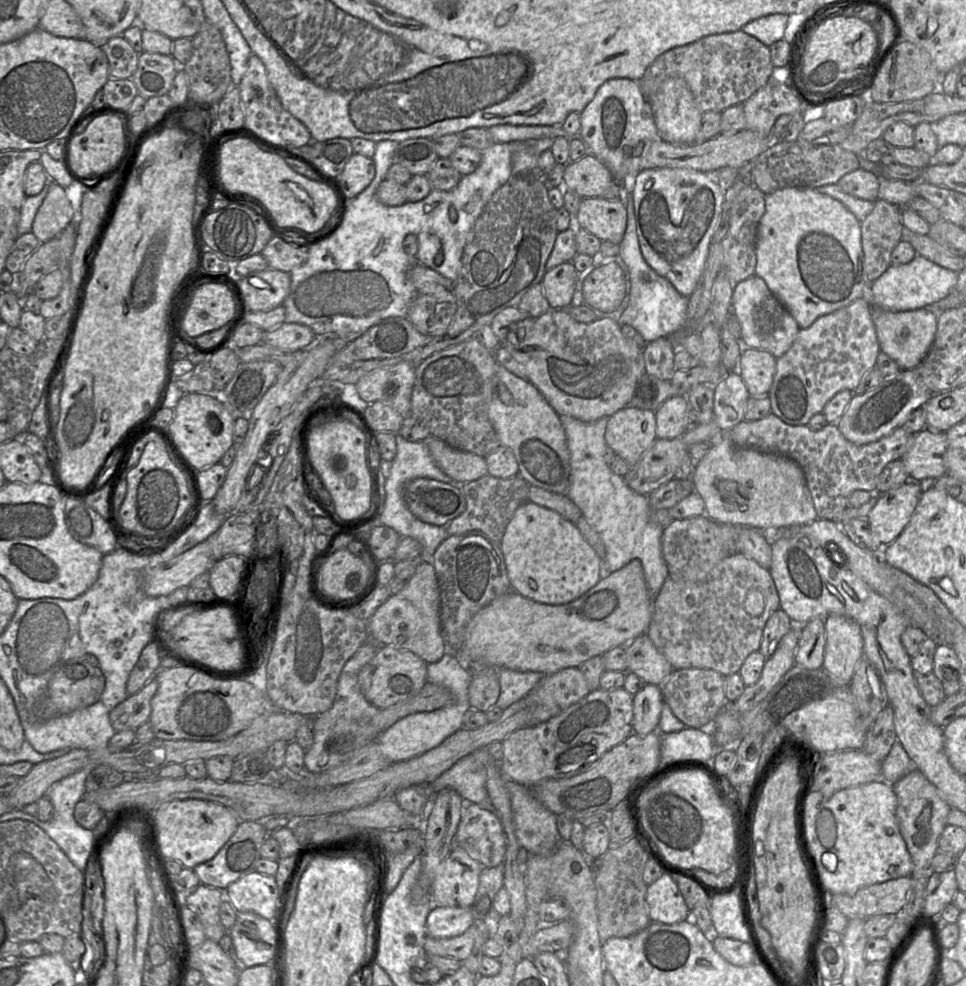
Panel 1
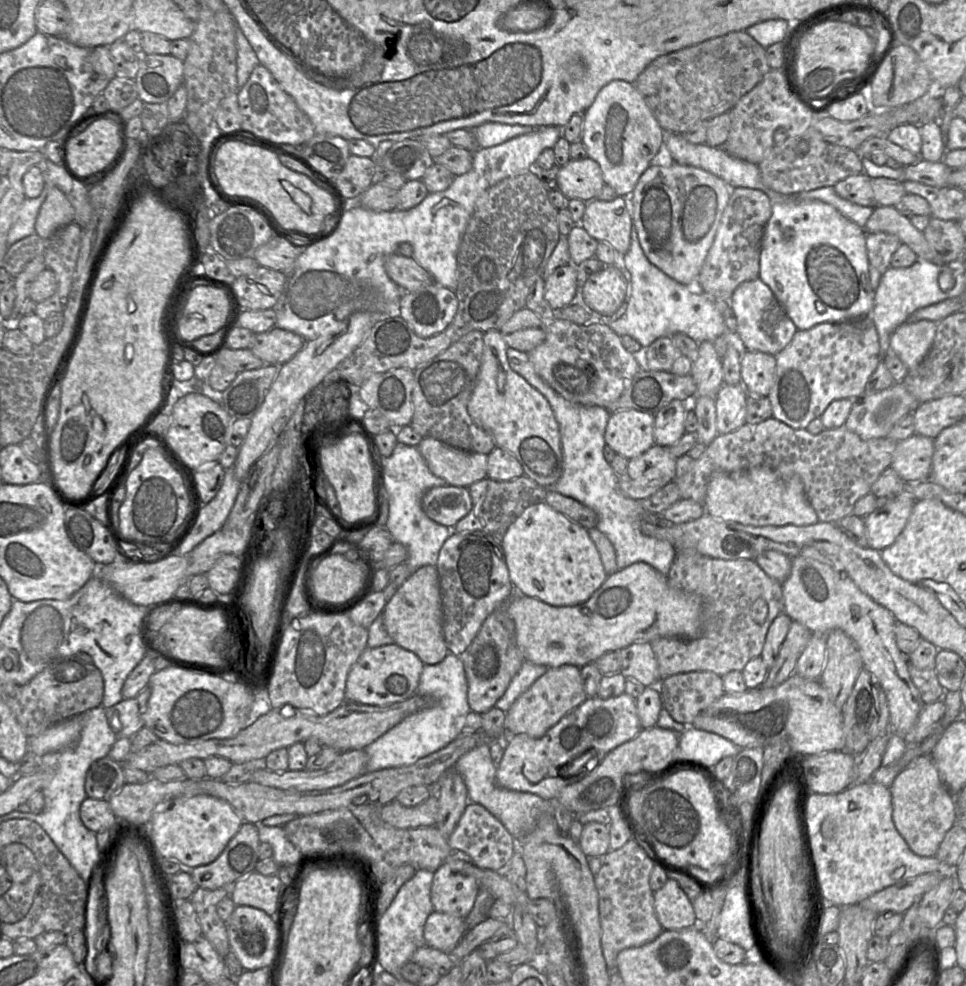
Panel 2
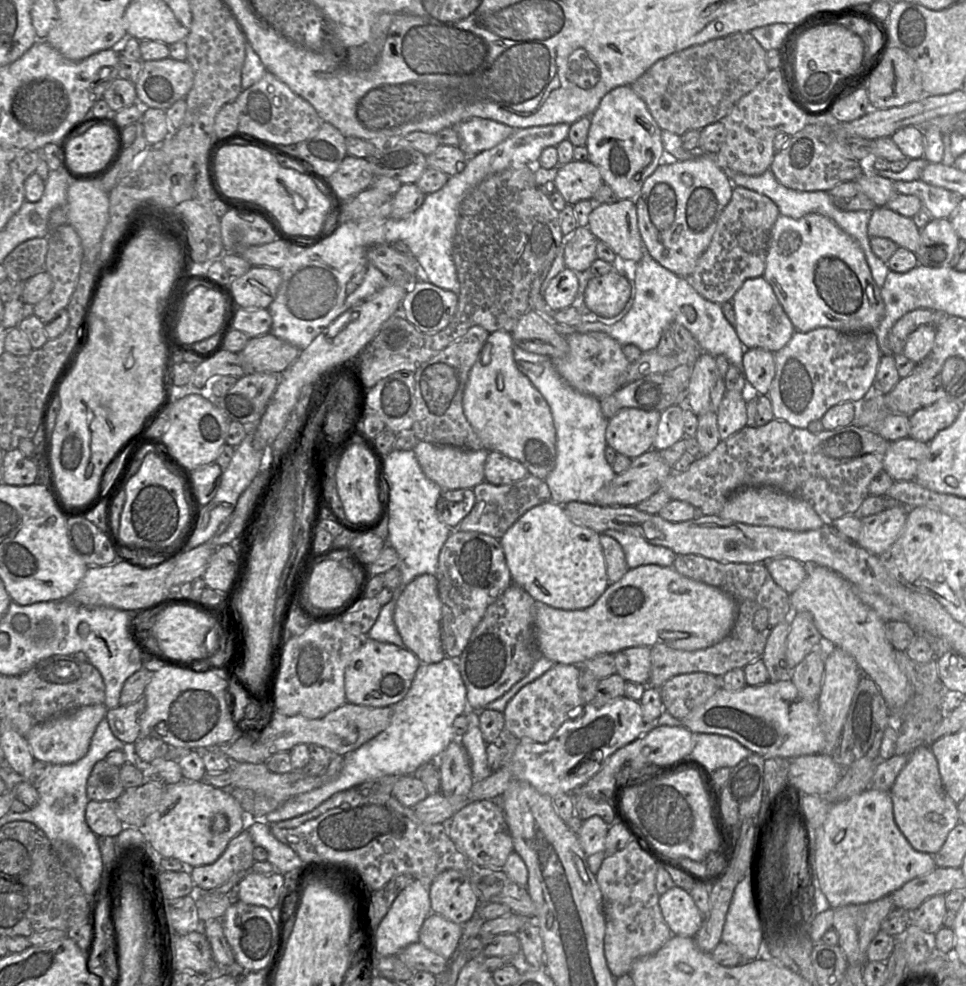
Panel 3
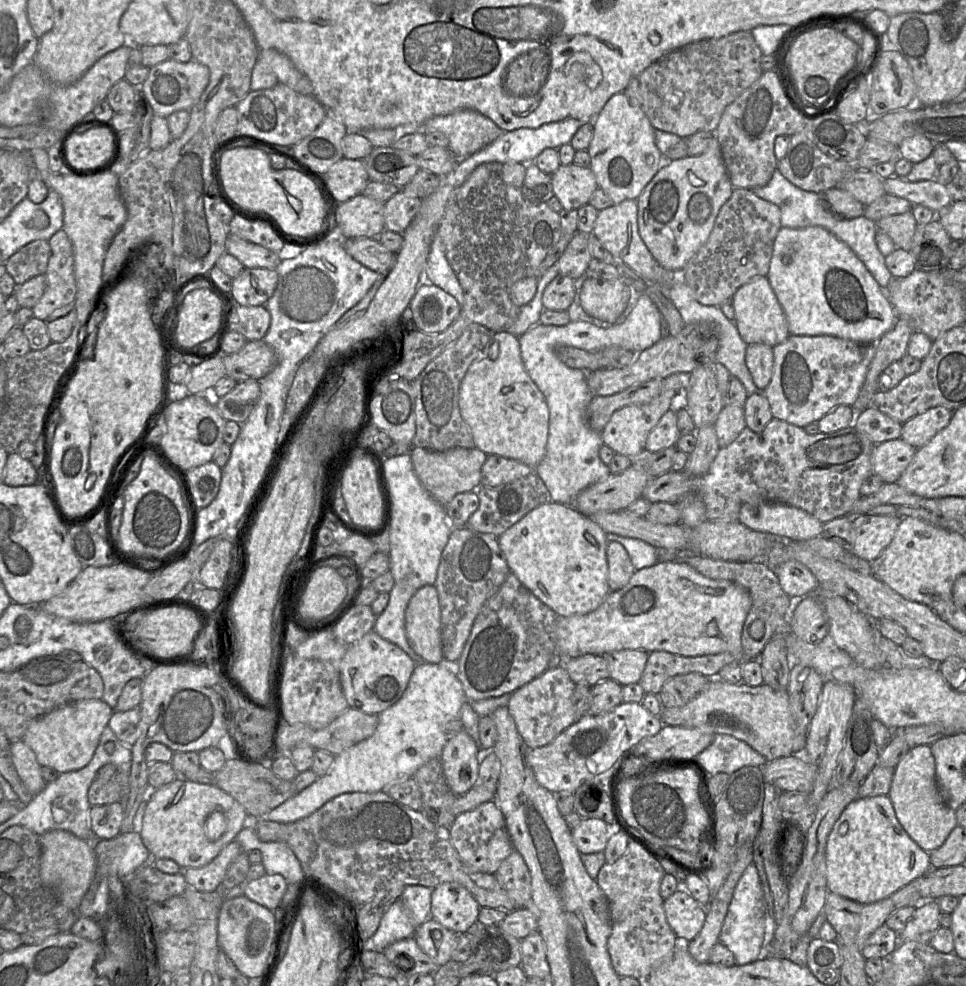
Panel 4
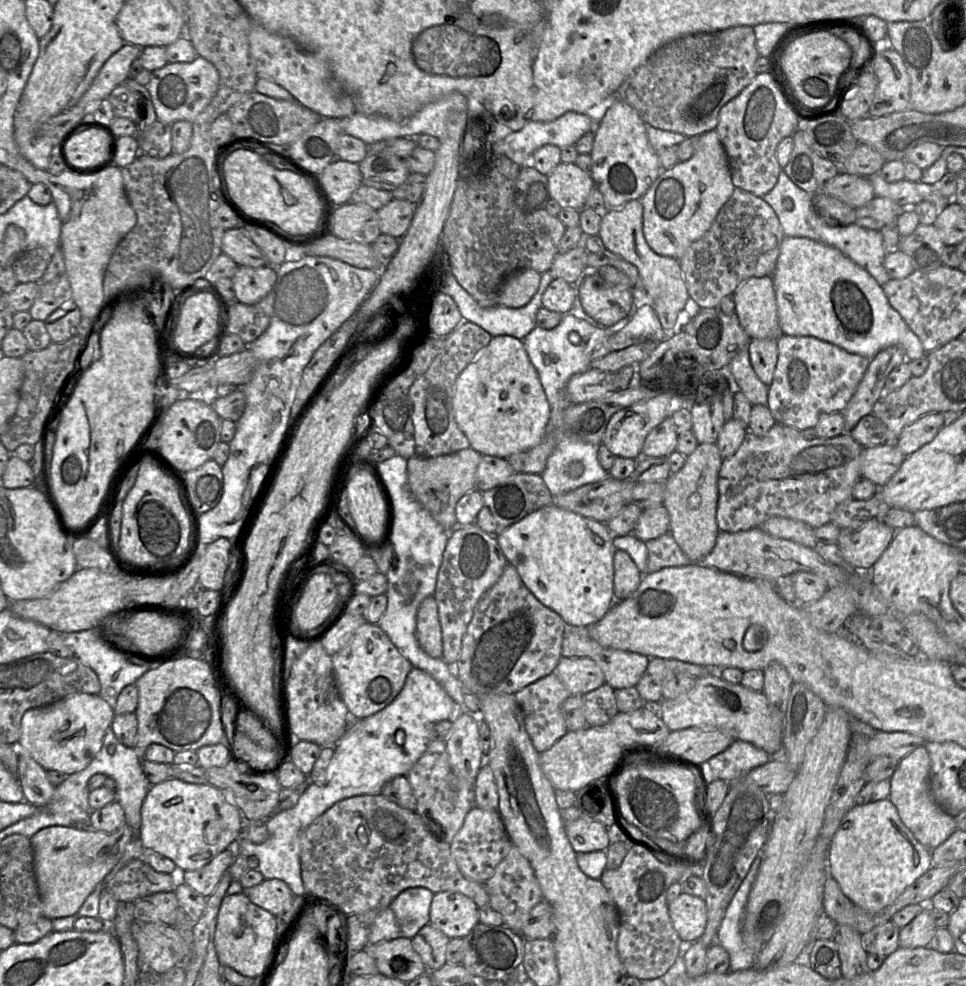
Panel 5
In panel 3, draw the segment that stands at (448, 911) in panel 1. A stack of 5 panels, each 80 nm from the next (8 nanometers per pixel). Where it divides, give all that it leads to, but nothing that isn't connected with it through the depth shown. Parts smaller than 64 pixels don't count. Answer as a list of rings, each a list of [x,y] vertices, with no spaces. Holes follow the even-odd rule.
[[[431,912],[421,927],[419,942],[449,960],[460,943],[462,933],[462,925]]]

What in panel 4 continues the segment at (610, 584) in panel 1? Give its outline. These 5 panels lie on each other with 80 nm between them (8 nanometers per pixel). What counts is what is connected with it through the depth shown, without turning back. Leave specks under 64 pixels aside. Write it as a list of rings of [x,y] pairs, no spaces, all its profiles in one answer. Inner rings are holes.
[[[679,560],[669,562],[658,562],[648,568],[643,568],[635,571],[630,581],[623,588],[610,591],[604,602],[594,611],[583,615],[572,615],[568,617],[559,617],[557,619],[556,627],[556,646],[557,655],[563,657],[563,659],[576,658],[586,654],[603,655],[605,653],[621,651],[621,650],[643,650],[648,653],[653,651],[666,651],[673,654],[682,656],[695,657],[710,654],[718,654],[722,652],[728,652],[733,654],[737,663],[745,662],[748,660],[743,659],[743,649],[741,645],[741,634],[743,624],[750,611],[752,600],[749,592],[737,585],[734,582],[727,580],[713,580],[710,579],[686,563]]]

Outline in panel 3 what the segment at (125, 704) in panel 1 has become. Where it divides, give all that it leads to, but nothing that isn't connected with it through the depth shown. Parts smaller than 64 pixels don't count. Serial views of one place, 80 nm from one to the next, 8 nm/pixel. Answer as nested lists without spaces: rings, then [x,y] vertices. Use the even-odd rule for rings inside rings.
[[[142,696],[136,702],[127,706],[108,709],[106,719],[113,735],[128,748],[138,739],[140,718],[145,711],[145,698]]]

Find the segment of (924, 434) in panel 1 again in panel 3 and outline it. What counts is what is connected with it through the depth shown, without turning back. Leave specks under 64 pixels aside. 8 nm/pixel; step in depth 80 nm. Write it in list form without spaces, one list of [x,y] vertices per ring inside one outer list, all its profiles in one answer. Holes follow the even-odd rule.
[[[910,437],[889,442],[883,460],[883,470],[894,481],[912,481],[916,477],[919,464],[925,458],[928,443]]]

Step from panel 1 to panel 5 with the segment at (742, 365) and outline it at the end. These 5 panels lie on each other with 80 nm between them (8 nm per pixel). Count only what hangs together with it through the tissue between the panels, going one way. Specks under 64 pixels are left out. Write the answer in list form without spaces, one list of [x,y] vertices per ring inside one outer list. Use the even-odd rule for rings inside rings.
[[[778,338],[751,339],[748,344],[750,363],[758,378],[767,386],[773,380],[778,359]]]

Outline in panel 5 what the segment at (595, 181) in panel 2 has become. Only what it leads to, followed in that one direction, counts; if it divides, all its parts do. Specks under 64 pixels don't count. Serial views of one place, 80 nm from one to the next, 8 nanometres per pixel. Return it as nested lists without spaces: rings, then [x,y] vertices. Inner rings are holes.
[[[561,162],[547,176],[551,198],[563,209],[582,210],[595,183],[590,173],[575,163]]]

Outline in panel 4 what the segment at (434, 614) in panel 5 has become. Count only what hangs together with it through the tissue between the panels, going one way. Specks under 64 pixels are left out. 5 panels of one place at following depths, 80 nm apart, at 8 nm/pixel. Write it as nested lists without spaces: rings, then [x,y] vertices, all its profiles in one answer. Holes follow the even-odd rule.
[[[434,585],[419,588],[405,610],[405,633],[411,649],[429,664],[444,659],[441,640],[441,614]]]

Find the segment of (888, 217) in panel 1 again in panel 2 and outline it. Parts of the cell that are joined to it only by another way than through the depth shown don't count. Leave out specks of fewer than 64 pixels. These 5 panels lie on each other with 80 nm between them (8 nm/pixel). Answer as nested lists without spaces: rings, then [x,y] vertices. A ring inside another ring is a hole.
[[[883,232],[867,233],[865,241],[869,264],[884,274],[891,267],[891,258],[901,244],[899,238]]]

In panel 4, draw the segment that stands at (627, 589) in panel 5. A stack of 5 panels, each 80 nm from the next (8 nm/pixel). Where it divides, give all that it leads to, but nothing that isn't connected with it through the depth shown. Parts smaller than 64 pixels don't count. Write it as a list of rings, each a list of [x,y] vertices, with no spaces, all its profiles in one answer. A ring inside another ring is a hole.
[[[608,541],[606,554],[609,587],[611,591],[616,591],[627,585],[636,570],[626,549],[619,542]]]

